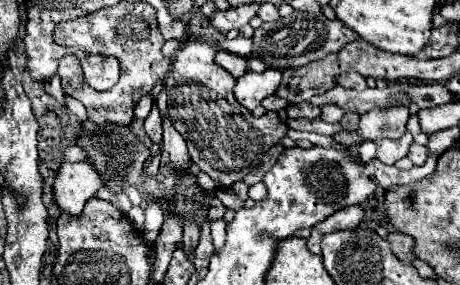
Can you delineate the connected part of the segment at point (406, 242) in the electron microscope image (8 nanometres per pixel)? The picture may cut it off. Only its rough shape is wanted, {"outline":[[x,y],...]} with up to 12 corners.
{"outline":[[401,232],[389,234],[393,254],[403,262],[415,260],[413,240]]}

